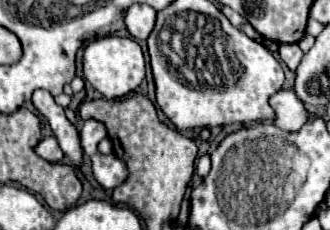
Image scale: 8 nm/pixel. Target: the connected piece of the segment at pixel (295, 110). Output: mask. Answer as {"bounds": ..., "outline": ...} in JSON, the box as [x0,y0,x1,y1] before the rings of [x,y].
{"bounds":[270,90,312,132],"outline":[[[280,90],[270,98],[270,104],[276,110],[274,124],[284,132],[298,132],[298,128],[302,128],[302,124],[312,118],[312,114],[302,108],[302,104],[298,104],[298,98],[292,90]]]}

